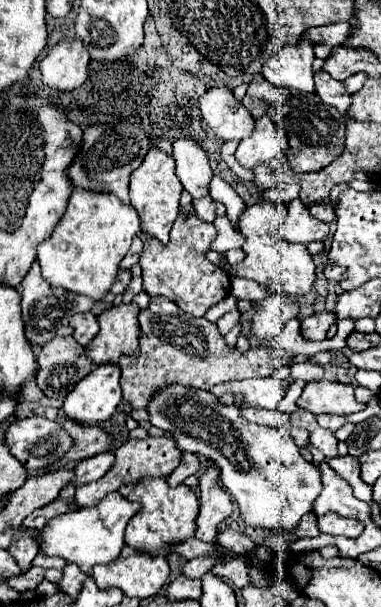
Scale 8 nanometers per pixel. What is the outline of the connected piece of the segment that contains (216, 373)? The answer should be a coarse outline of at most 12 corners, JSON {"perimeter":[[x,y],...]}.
{"perimeter":[[164,297],[140,311],[122,395],[146,409],[172,383],[210,389],[270,377],[292,353],[246,355]]}

